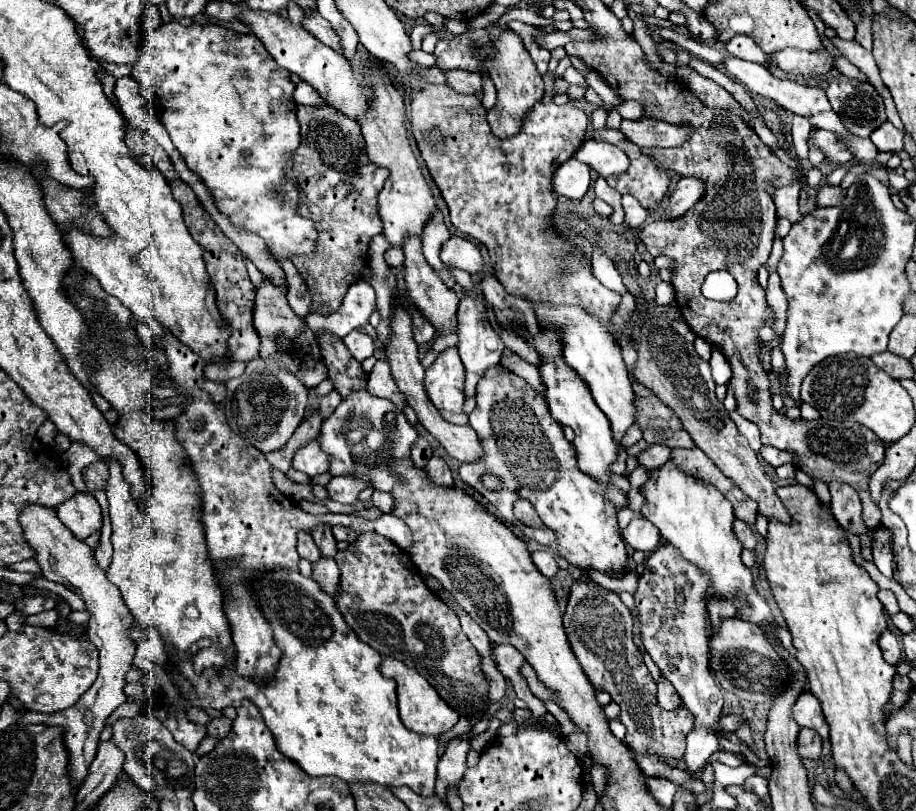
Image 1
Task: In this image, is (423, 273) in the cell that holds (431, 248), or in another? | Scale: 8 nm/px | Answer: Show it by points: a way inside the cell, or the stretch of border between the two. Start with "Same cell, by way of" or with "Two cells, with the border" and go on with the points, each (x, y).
Two cells, with the border (421, 236), (422, 251), (426, 261), (434, 268), (434, 271), (449, 288), (457, 289)

